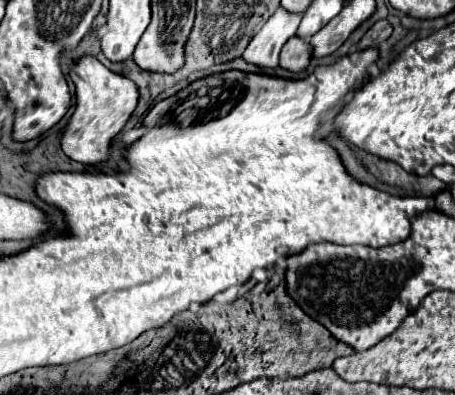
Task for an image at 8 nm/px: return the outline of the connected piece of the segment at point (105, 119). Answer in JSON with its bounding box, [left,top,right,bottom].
[60,54,138,164]

